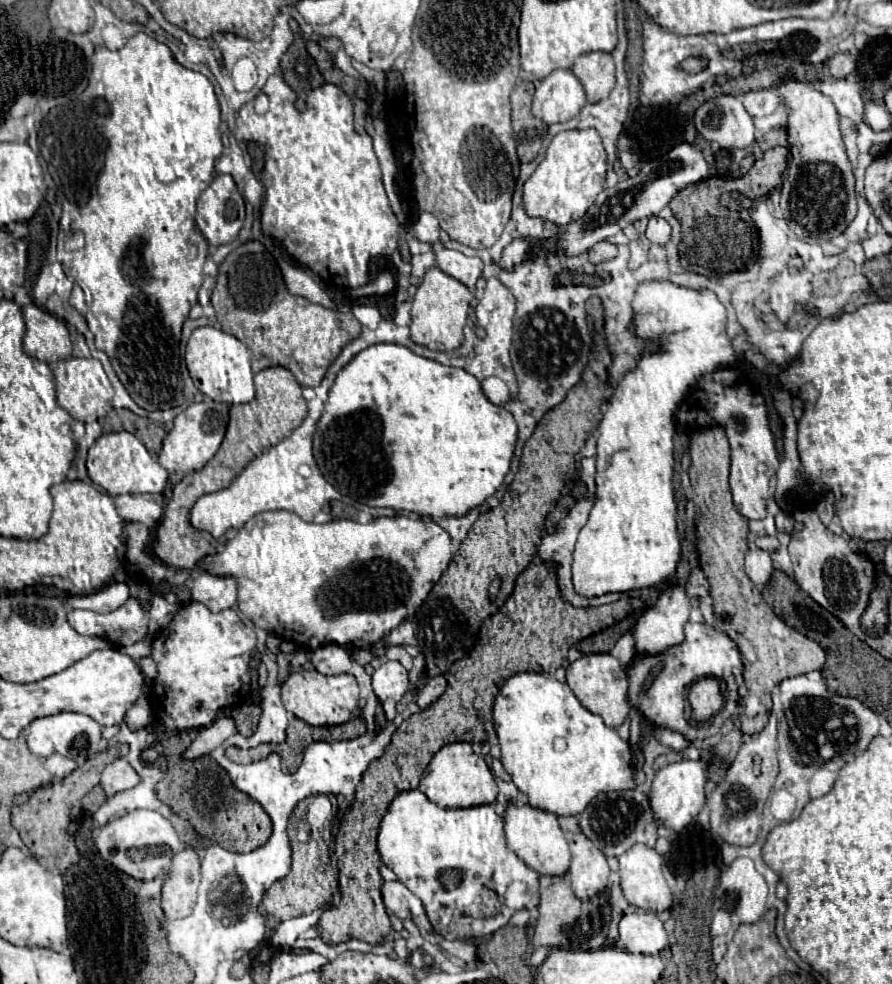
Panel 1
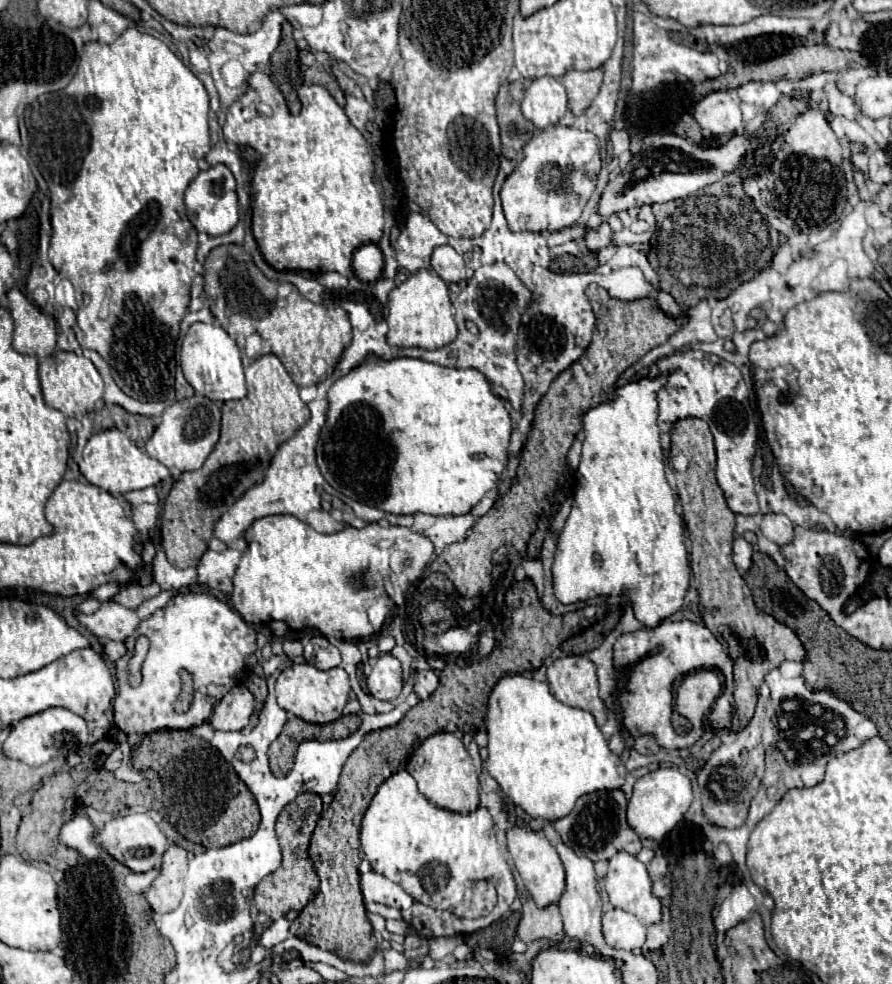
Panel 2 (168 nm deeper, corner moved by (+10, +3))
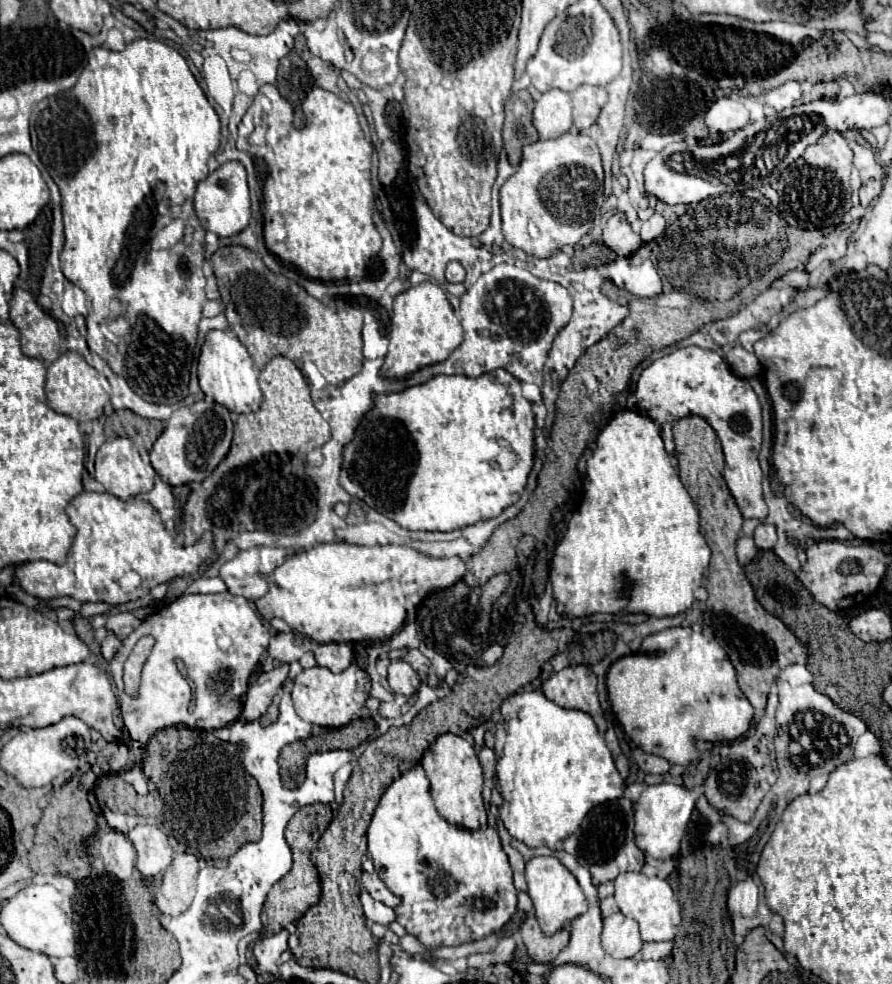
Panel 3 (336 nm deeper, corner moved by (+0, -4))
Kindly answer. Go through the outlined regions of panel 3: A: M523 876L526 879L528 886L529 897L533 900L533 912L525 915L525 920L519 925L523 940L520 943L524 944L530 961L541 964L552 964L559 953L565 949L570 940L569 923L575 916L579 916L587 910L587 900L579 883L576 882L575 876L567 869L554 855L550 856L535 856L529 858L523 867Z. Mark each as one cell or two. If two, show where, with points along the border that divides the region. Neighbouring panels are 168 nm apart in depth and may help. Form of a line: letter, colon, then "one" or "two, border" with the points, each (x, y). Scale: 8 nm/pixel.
A: two, border (533, 912), (538, 925), (546, 934), (552, 934), (559, 928), (568, 927)

